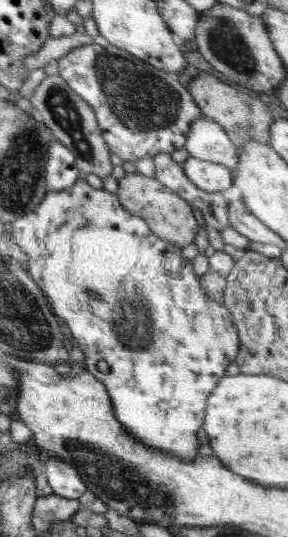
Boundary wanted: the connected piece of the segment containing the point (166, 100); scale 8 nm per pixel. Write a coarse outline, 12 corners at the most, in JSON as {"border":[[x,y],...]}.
{"border":[[96,43],[55,62],[112,154],[185,148],[178,73]]}

